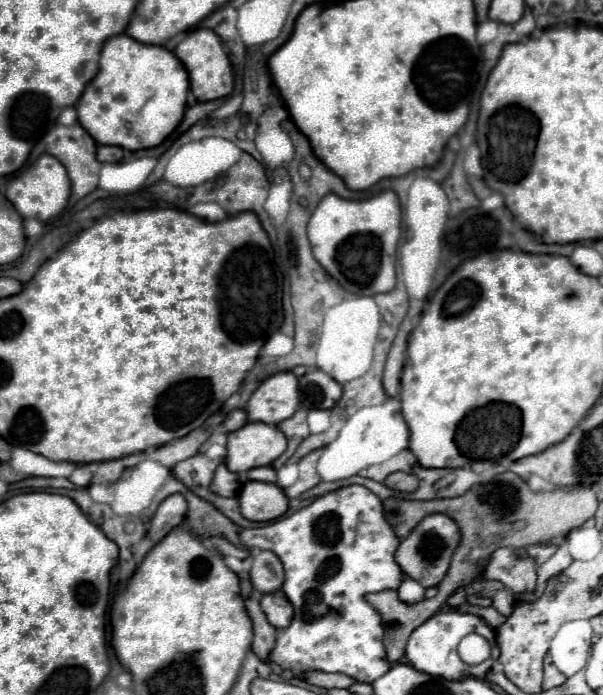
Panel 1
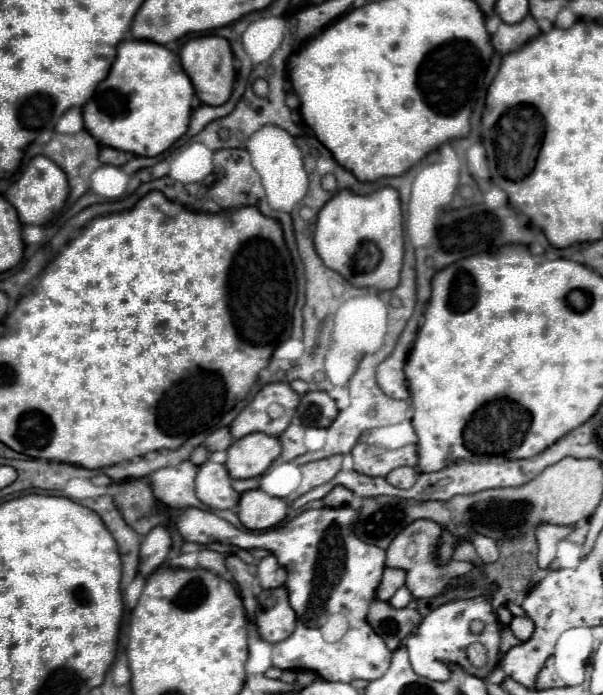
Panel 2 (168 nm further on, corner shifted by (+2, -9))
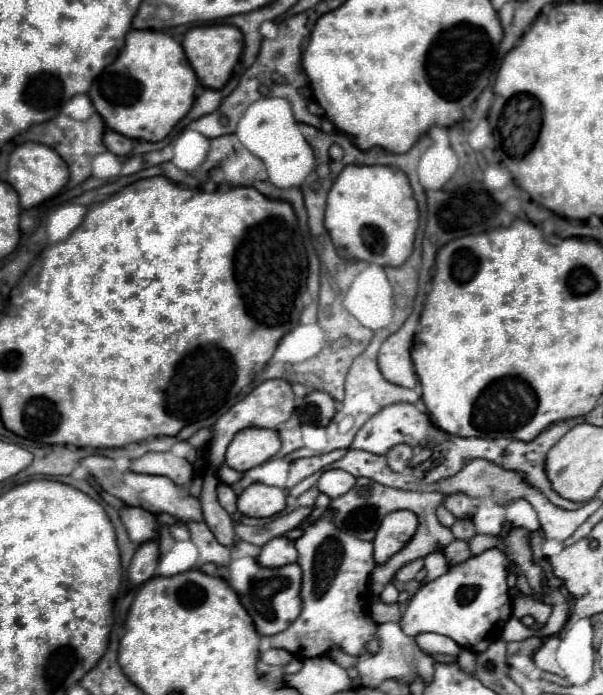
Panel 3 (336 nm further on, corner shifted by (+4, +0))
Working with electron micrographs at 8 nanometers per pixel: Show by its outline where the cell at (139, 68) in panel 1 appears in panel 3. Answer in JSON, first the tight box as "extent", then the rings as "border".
{"extent":[88,29,198,141],"border":[[[130,29],[124,51],[92,83],[88,97],[108,129],[130,139],[162,141],[190,111],[196,85],[198,79],[176,39],[162,31]]]}

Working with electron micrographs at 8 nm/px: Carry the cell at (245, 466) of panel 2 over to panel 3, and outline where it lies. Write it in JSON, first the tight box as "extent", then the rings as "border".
{"extent":[226,427,280,471],"border":[[[246,427],[236,433],[226,451],[226,465],[236,471],[248,471],[262,465],[280,451],[280,439],[274,429]]]}

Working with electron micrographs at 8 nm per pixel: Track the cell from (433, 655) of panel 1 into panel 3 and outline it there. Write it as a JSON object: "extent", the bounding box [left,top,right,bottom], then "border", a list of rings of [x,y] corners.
{"extent":[400,549,512,653],"border":[[[490,549],[478,557],[468,559],[462,565],[450,567],[450,571],[430,583],[426,583],[408,603],[400,627],[406,635],[420,633],[438,633],[454,639],[460,647],[474,653],[488,649],[504,629],[504,623],[510,619],[512,599],[508,595],[506,575],[510,561],[502,551]]]}

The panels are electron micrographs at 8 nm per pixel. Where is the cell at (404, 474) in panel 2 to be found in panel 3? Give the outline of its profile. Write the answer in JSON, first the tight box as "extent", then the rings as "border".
{"extent":[386,445,412,471],"border":[[[396,445],[386,453],[388,467],[392,471],[404,471],[412,465],[412,447],[408,445]]]}

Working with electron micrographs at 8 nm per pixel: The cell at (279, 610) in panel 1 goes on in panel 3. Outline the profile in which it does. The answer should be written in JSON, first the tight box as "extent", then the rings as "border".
{"extent":[242,563,302,635],"border":[[[296,563],[278,567],[278,569],[262,567],[256,573],[252,589],[248,595],[242,597],[242,603],[244,603],[246,611],[250,613],[250,617],[254,619],[254,627],[260,635],[276,635],[276,633],[284,631],[300,615],[300,607],[302,607],[302,601],[298,597],[300,581],[302,581],[302,571]]]}

